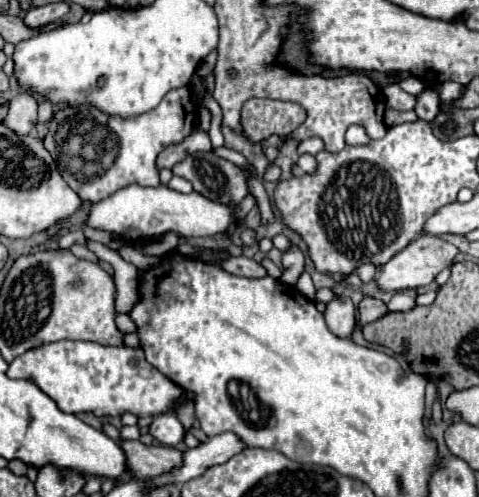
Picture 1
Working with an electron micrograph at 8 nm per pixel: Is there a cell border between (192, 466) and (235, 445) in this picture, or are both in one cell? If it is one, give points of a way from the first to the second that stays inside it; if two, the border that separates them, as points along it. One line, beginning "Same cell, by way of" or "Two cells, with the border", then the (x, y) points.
Same cell, by way of (202, 457)

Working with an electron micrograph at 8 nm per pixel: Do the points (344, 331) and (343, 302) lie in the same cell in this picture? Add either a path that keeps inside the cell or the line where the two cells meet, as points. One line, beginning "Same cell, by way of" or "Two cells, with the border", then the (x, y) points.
Same cell, by way of (349, 317)

